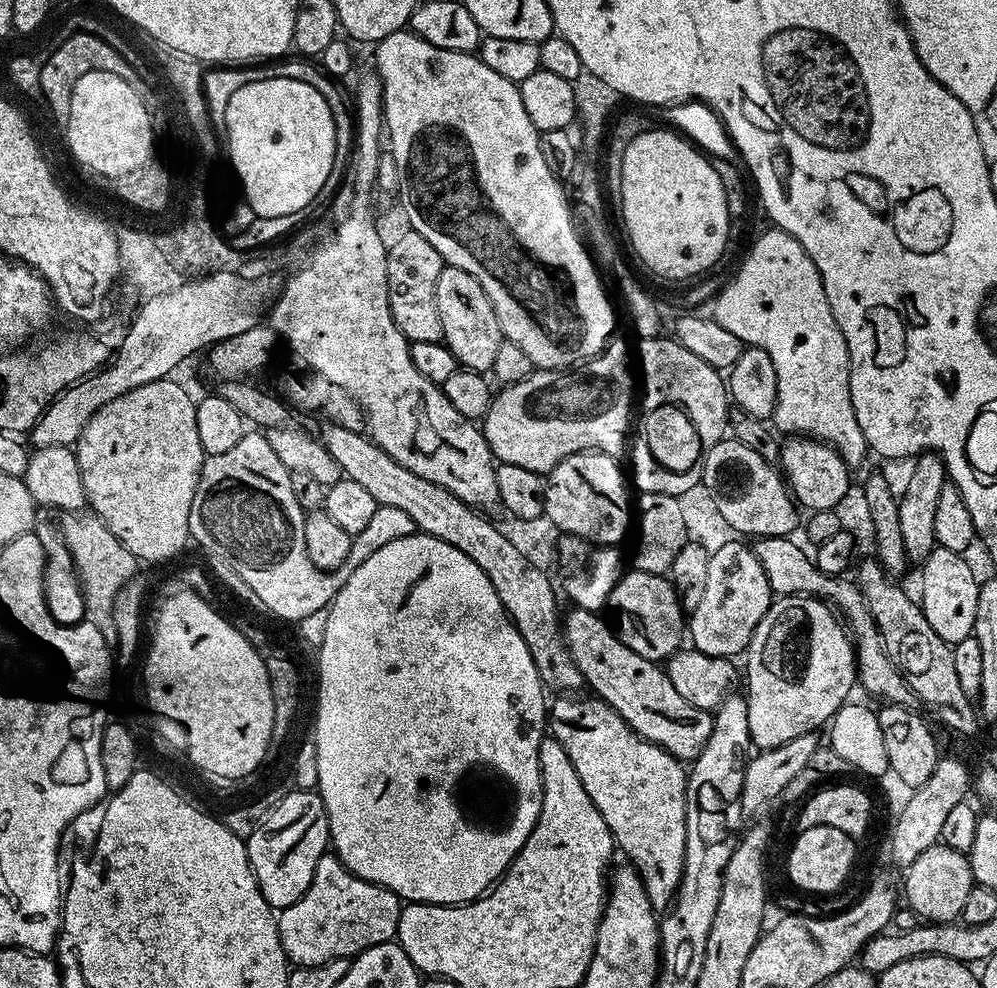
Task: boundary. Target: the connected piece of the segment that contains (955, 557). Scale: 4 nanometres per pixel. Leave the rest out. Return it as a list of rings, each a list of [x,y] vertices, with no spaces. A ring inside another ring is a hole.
[[[937,546],[922,562],[921,568],[924,569],[920,572],[918,603],[934,632],[951,646],[972,635],[974,618],[978,614],[981,581],[976,580],[975,570],[964,559],[959,552]]]

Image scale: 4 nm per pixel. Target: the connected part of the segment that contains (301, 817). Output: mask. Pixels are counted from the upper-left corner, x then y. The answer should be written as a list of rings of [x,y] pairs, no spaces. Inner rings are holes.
[[[293,790],[286,794],[280,802],[268,810],[262,822],[253,827],[246,843],[250,866],[254,870],[254,878],[258,882],[258,886],[262,890],[262,898],[266,898],[266,902],[274,910],[294,906],[294,902],[298,902],[298,898],[302,898],[306,894],[306,890],[314,878],[314,870],[318,866],[318,862],[330,848],[328,815],[319,791]]]

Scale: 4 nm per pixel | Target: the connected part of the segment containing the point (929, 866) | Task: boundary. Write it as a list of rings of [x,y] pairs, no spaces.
[[[937,842],[930,850],[918,854],[918,858],[903,873],[904,888],[902,884],[902,896],[906,899],[907,907],[920,916],[921,921],[933,924],[946,924],[955,921],[960,915],[962,906],[966,906],[966,894],[970,894],[973,886],[972,867],[968,864],[967,855],[963,852],[955,852],[952,848],[946,848]]]

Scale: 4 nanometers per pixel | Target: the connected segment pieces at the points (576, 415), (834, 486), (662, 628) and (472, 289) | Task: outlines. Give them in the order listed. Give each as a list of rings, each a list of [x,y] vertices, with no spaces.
[[[665,338],[627,339],[613,339],[605,344],[603,350],[597,356],[593,356],[591,360],[583,361],[573,367],[536,368],[529,376],[522,378],[522,382],[503,385],[499,389],[500,393],[496,392],[491,397],[487,412],[482,417],[484,440],[487,442],[488,449],[492,452],[493,457],[501,464],[522,466],[522,470],[547,474],[552,471],[553,466],[558,462],[562,462],[575,452],[605,452],[608,456],[622,462],[627,475],[630,477],[631,487],[635,491],[637,488],[637,493],[640,494],[653,492],[654,494],[666,494],[679,498],[684,491],[689,491],[695,484],[701,483],[704,479],[706,454],[710,454],[712,447],[719,440],[725,439],[726,433],[729,431],[728,409],[730,407],[730,397],[725,377],[714,366],[702,362],[702,358],[698,358],[698,354],[690,354],[690,350],[686,350],[674,338],[668,338],[668,340],[664,340]]]
[[[799,434],[785,440],[780,449],[778,464],[795,503],[801,509],[808,508],[807,510],[812,512],[831,512],[839,509],[839,504],[848,496],[850,469],[847,462],[839,456],[836,449],[822,440],[813,440]]]
[[[628,570],[621,575],[620,581],[614,586],[607,607],[612,608],[611,619],[622,643],[630,646],[630,650],[642,654],[642,658],[664,662],[669,656],[681,651],[680,639],[685,639],[686,636],[686,612],[680,609],[680,603],[682,603],[681,597],[673,588],[671,579],[655,572]]]
[[[445,266],[436,283],[436,309],[444,331],[443,343],[454,354],[457,365],[477,373],[487,373],[494,362],[494,350],[498,350],[502,333],[482,286],[478,286],[466,270]]]

